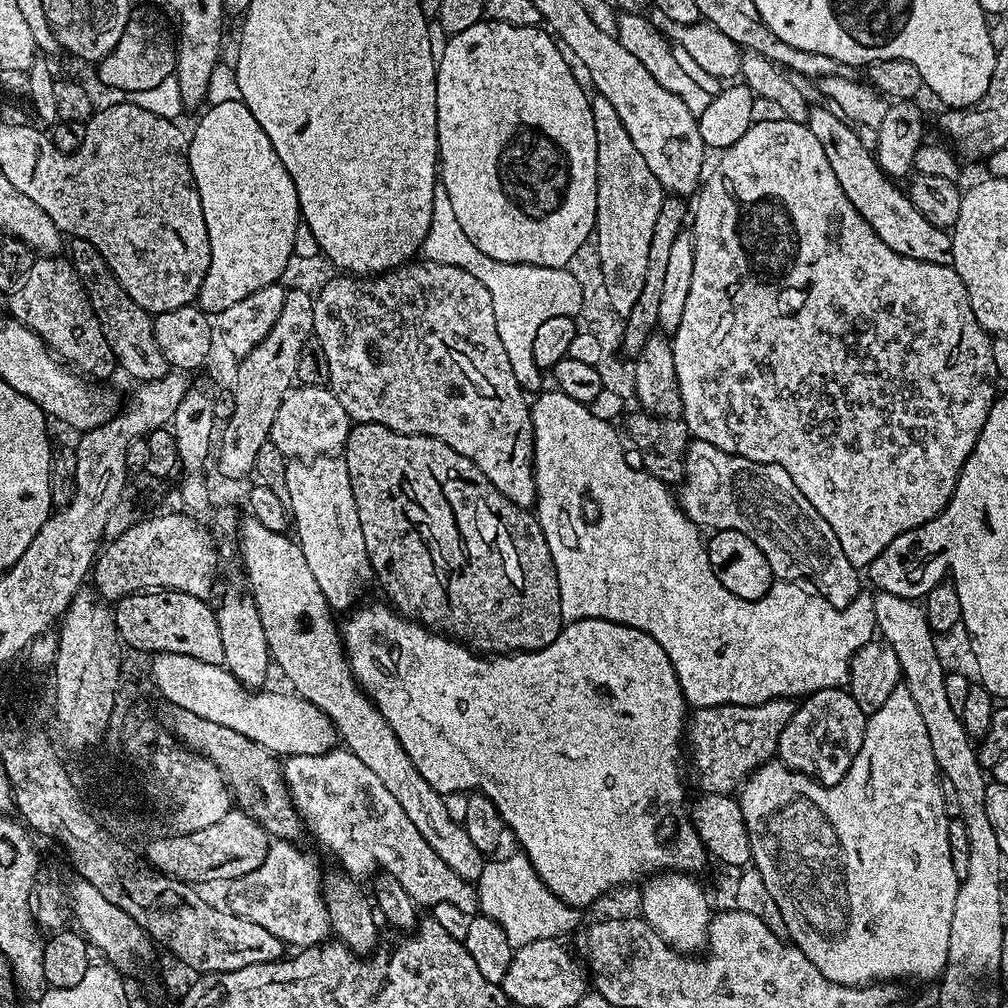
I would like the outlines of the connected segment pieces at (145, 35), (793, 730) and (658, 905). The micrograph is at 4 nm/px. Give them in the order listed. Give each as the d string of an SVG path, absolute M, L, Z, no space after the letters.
M152 8L131 9L128 25L114 50L106 59L99 61L100 80L108 88L117 88L120 92L148 92L151 88L156 88L164 79L171 77L176 70L176 44L174 36L167 32L158 21L152 20L156 12Z
M827 688L813 692L799 701L796 713L790 718L790 722L786 722L786 730L782 730L780 735L778 759L786 767L801 772L803 776L810 776L820 784L842 782L864 741L865 723L866 713L860 709L858 702L854 702L851 692L844 688Z
M664 870L649 875L643 881L644 889L640 892L639 915L675 952L681 954L700 954L705 951L708 927L714 915L709 904L709 893L696 878L687 872Z

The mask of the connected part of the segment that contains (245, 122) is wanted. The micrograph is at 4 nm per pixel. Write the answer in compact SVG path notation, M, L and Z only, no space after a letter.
M244 101L218 102L205 107L202 115L196 129L190 132L188 161L210 238L210 266L206 278L202 278L198 304L204 312L215 314L226 310L226 306L234 306L234 302L242 302L246 294L254 294L254 290L262 290L262 286L270 286L281 279L288 263L293 263L294 234L298 234L302 217L294 178L286 174L286 166L282 166L282 158L274 154L266 130L258 126L258 118L250 114Z

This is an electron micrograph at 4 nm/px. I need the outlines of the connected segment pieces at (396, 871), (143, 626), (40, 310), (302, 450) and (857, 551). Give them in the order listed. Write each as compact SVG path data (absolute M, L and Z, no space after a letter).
M333 750L317 756L314 754L289 756L283 761L282 771L284 783L288 786L288 794L307 831L309 828L316 835L317 842L330 855L336 856L337 862L341 864L337 865L347 875L353 878L368 875L371 877L377 871L375 868L380 867L380 870L397 880L402 890L410 894L413 904L417 906L444 904L450 908L457 908L469 918L477 915L478 901L475 887L458 874L454 874L454 870L450 870L450 866L446 866L446 862L442 862L442 858L438 858L438 854L430 850L426 838L422 838L414 822L406 818L406 810L398 806L394 794L390 794L390 790L386 790L386 785L352 752Z
M145 590L115 605L116 629L125 645L145 648L148 654L169 652L198 658L198 662L224 663L222 637L218 635L218 622L213 605L185 592Z
M60 256L33 259L23 284L7 300L11 317L36 332L64 364L96 380L104 380L112 371L117 371L115 356L70 259Z
M296 386L280 401L270 441L285 458L309 461L316 456L343 453L344 446L348 443L349 427L346 410L332 393L331 387Z
M785 119L778 122L753 123L746 130L746 134L742 134L742 138L738 138L738 142L734 142L734 146L723 149L719 156L720 165L713 170L712 177L710 177L710 172L695 197L697 200L696 208L694 204L694 219L690 224L690 231L695 239L694 278L690 278L690 295L686 297L686 310L682 312L682 322L678 324L678 330L671 337L674 370L678 378L680 397L684 407L682 419L689 433L695 439L710 442L710 446L718 446L718 450L726 450L730 454L753 460L759 464L782 466L782 470L786 470L786 474L790 474L790 478L794 478L798 490L802 490L802 494L808 499L810 506L814 506L814 510L818 510L818 514L822 514L822 518L826 518L826 522L830 522L830 530L834 530L834 538L838 538L838 546L842 546L842 554L846 554L846 558L850 558L850 562L857 570L867 569L868 565L874 562L874 558L878 558L878 554L882 554L882 550L886 550L886 546L890 546L890 542L894 542L894 538L898 538L898 534L906 534L906 530L930 522L950 502L962 466L966 462L966 458L970 458L970 454L978 442L978 434L982 434L986 418L990 414L992 404L998 395L998 387L996 388L998 373L994 362L994 350L992 349L993 337L984 332L982 326L978 326L978 318L974 318L974 310L970 310L970 298L966 294L966 286L962 286L962 278L958 278L958 274L953 268L946 264L931 264L914 258L906 258L902 254L890 250L890 246L886 246L886 242L882 242L882 238L878 238L878 234L874 234L874 230L862 218L862 214L858 214L858 210L854 210L854 206L850 206L850 198L846 198L846 194L842 194L842 186L834 175L834 169L830 167L830 162L826 158L826 150L822 150L822 142L818 142L818 138L814 138L814 134L808 129L807 124L799 124L793 120Z

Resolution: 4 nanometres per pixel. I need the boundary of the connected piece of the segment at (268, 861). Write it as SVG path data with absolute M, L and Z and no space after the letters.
M269 843L262 864L231 885L232 897L228 904L241 920L258 922L258 926L270 930L274 938L291 947L293 944L293 949L299 950L325 943L330 936L330 925L324 905L322 871L310 853L292 844L295 843Z

